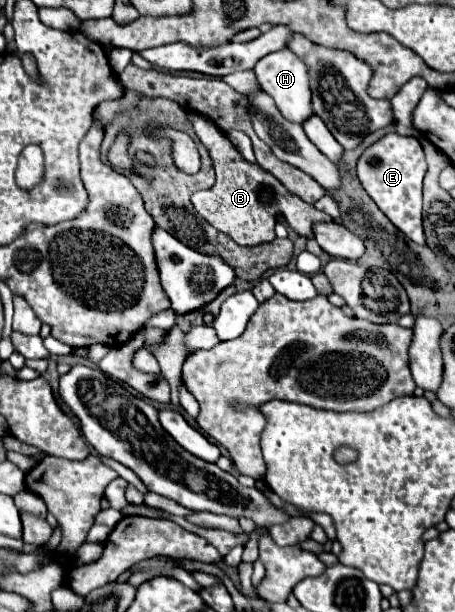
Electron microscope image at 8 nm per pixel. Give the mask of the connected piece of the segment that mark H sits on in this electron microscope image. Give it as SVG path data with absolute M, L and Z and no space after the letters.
M287 49L275 51L275 53L269 53L267 57L259 59L259 63L255 65L255 75L257 75L261 89L275 99L275 103L277 103L281 115L285 115L285 119L289 119L293 123L303 123L309 115L313 115L307 67L303 67L303 61L299 61L295 55L291 55L291 51L287 51Z

